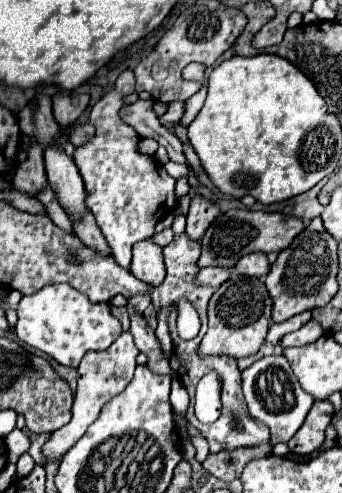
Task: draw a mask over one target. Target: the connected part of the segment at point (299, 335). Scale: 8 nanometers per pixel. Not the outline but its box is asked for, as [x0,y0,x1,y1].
[281,318,323,348]

